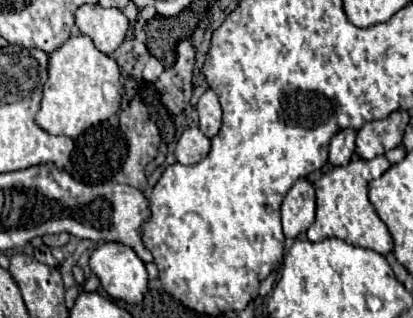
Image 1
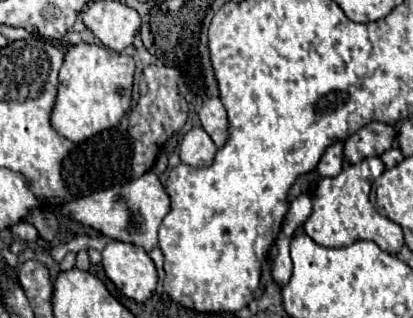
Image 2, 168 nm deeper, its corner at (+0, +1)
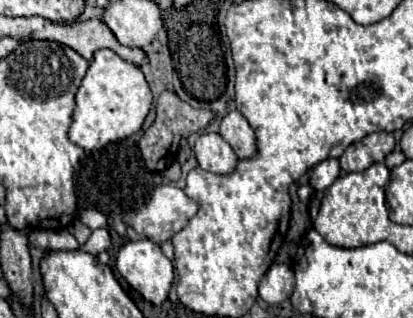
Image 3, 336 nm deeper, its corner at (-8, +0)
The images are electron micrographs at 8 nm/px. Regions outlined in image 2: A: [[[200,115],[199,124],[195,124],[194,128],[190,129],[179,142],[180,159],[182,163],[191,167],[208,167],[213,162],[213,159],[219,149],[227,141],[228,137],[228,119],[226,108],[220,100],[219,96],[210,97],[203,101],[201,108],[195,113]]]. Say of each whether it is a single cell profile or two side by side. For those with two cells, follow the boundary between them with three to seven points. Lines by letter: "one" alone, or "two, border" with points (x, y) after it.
A: two, border (199, 123), (208, 135), (218, 147)

